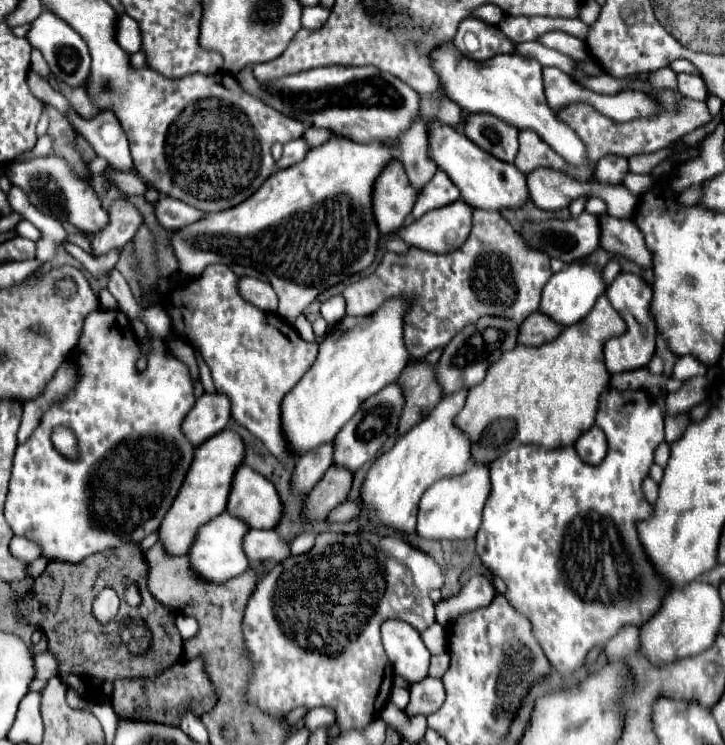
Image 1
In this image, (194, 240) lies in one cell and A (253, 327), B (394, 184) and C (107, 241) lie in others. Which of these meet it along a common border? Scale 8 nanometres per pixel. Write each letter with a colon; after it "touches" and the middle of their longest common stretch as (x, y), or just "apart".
A: touches (209, 265)
B: touches (374, 182)
C: apart

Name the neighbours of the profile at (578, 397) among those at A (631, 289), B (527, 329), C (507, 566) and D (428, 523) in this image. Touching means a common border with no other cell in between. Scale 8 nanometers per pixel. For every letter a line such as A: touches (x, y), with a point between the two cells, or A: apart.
A: touches (612, 337)
B: touches (541, 343)
C: touches (529, 444)
D: touches (480, 463)

